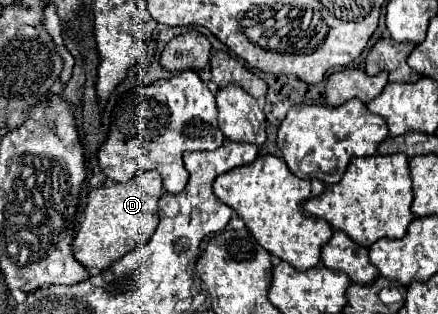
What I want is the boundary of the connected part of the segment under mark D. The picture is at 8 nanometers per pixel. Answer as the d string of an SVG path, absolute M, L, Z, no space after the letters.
M141 171L129 183L113 183L111 187L91 189L83 213L85 219L81 221L73 241L73 255L77 261L87 269L105 271L125 253L147 243L159 223L157 201L161 195L163 183L157 171Z

